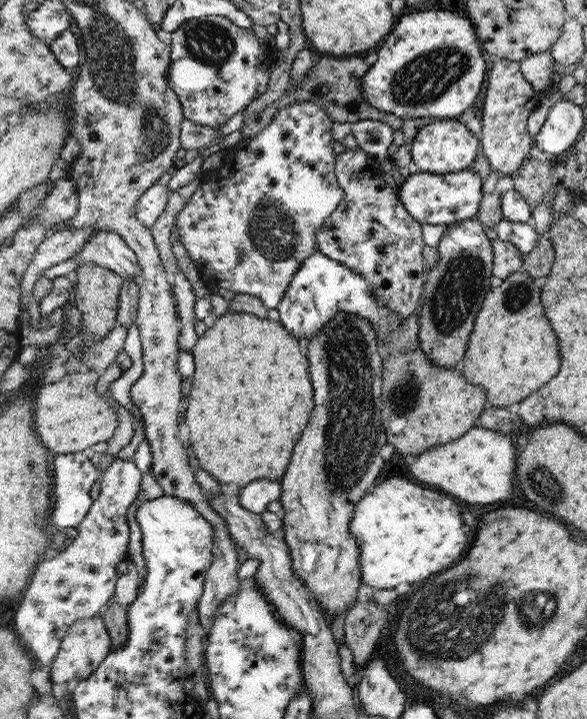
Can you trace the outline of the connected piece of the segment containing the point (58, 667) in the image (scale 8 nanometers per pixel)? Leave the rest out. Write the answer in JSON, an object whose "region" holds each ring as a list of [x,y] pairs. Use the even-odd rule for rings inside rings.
{"region":[[[98,614],[96,617],[75,622],[67,632],[60,655],[52,664],[54,680],[58,684],[64,684],[64,682],[81,681],[92,676],[112,653],[112,645],[114,645],[114,639],[104,616]]]}

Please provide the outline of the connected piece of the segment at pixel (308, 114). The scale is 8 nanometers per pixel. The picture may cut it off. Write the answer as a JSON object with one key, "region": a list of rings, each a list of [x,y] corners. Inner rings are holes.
{"region":[[[296,102],[292,106],[282,107],[273,116],[271,123],[266,128],[260,130],[259,133],[256,133],[254,138],[244,139],[230,148],[230,151],[232,151],[232,166],[234,168],[228,168],[228,156],[225,155],[226,166],[220,172],[214,174],[216,180],[222,180],[220,182],[220,190],[218,190],[218,182],[204,182],[202,188],[200,187],[195,192],[195,195],[192,196],[190,202],[178,217],[177,232],[181,235],[180,240],[189,251],[191,257],[202,268],[214,270],[216,272],[216,280],[220,280],[220,282],[226,280],[228,282],[228,290],[232,290],[235,294],[258,297],[268,309],[278,308],[284,294],[287,292],[287,288],[291,286],[292,278],[299,271],[301,263],[318,250],[317,231],[330,218],[334,208],[338,209],[340,200],[345,197],[338,177],[334,176],[334,162],[336,162],[337,158],[334,156],[334,152],[332,152],[332,119],[332,116],[329,115],[326,109],[314,104],[314,102]]]}

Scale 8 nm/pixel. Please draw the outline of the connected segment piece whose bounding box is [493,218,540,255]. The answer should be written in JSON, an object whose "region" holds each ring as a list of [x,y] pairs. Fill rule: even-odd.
{"region":[[[503,218],[493,231],[495,238],[502,239],[517,246],[517,249],[528,255],[539,242],[539,233],[533,225],[520,222],[512,222]]]}

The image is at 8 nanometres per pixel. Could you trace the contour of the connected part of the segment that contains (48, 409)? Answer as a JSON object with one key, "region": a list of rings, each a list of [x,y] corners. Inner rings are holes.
{"region":[[[95,370],[69,371],[60,381],[44,386],[38,394],[37,431],[52,448],[55,455],[79,452],[89,453],[89,448],[115,438],[121,425],[118,411],[106,401],[99,390],[101,374]]]}

